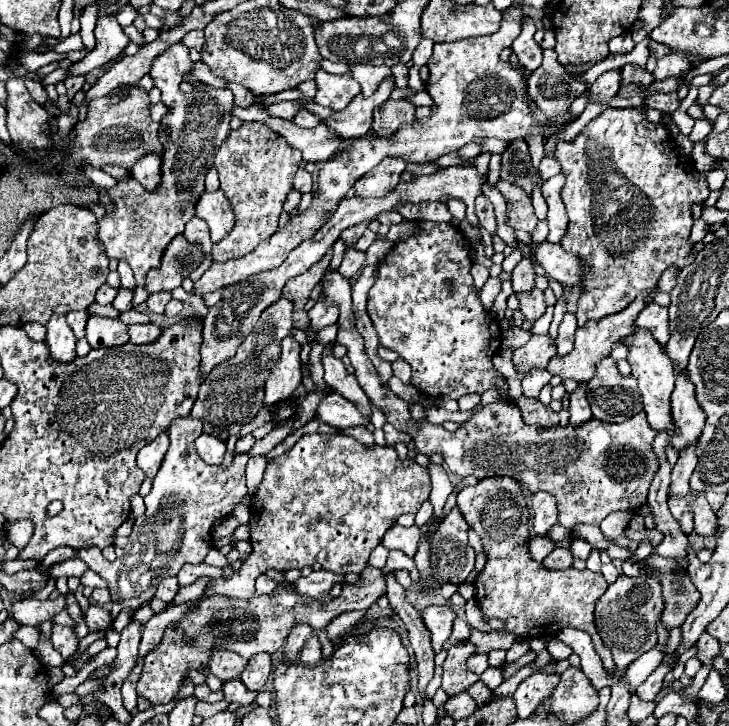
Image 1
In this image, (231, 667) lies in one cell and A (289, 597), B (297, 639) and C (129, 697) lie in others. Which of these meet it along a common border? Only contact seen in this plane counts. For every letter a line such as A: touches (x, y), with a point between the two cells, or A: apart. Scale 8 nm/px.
A: touches (228, 650)
B: apart
C: apart

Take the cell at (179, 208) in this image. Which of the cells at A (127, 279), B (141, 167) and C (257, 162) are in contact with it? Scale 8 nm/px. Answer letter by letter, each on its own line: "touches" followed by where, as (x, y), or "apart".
A: touches (130, 268)
B: touches (159, 182)
C: touches (219, 148)

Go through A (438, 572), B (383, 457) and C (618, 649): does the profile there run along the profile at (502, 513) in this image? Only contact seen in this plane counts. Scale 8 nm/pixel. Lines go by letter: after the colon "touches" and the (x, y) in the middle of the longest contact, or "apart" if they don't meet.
A: touches (463, 516)
B: apart
C: touches (598, 631)

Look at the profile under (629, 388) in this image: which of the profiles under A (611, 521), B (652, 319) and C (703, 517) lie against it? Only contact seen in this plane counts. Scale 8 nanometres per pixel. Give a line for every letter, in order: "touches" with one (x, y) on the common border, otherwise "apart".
A: apart
B: apart
C: apart

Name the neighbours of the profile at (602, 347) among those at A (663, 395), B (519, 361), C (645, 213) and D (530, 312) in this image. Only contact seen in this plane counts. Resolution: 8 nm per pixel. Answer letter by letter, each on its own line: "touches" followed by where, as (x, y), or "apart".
A: touches (629, 334)
B: touches (549, 360)
C: touches (618, 311)
D: apart

